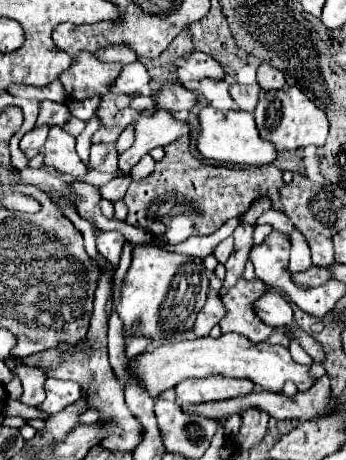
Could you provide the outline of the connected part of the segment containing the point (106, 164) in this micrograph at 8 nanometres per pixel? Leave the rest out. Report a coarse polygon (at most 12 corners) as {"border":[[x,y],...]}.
{"border":[[115,144],[91,146],[91,170],[117,172]]}

